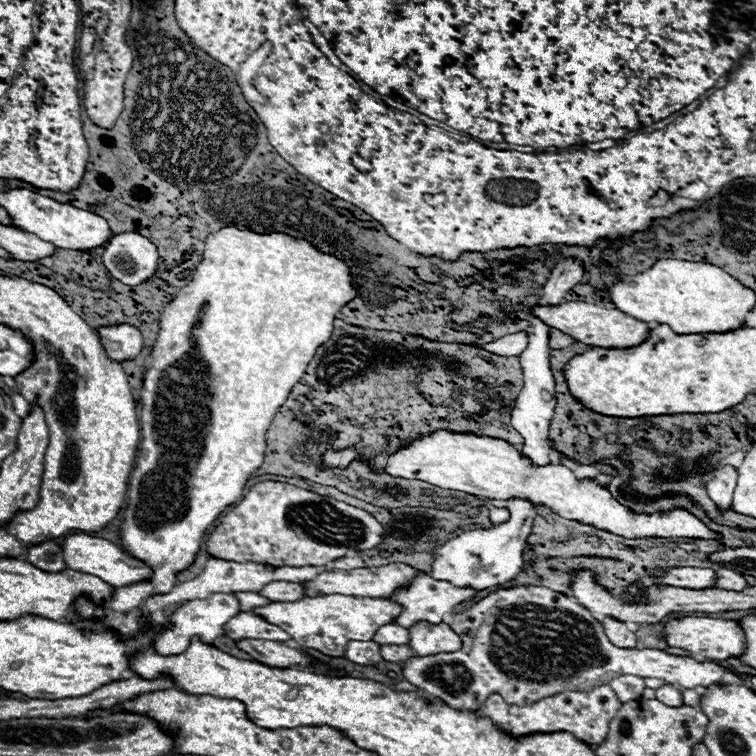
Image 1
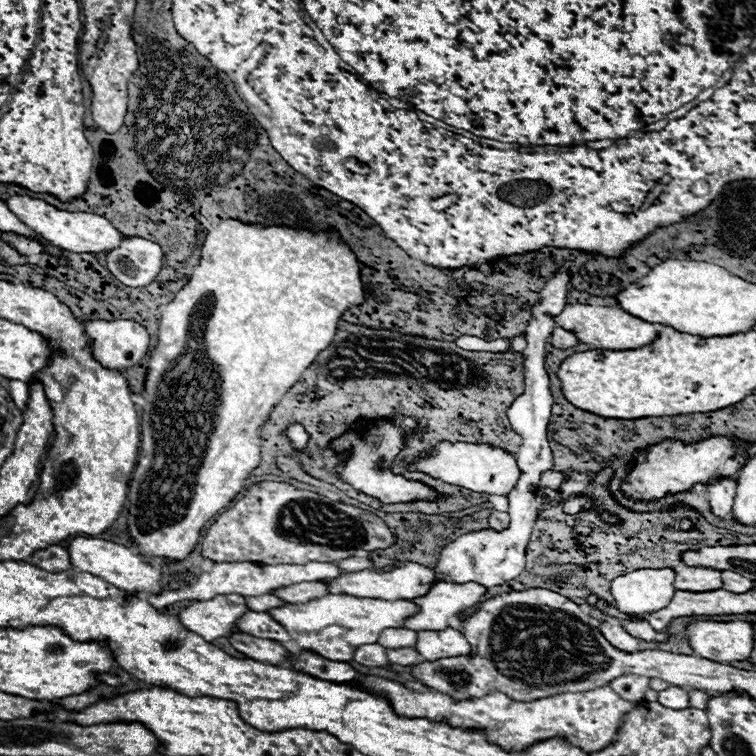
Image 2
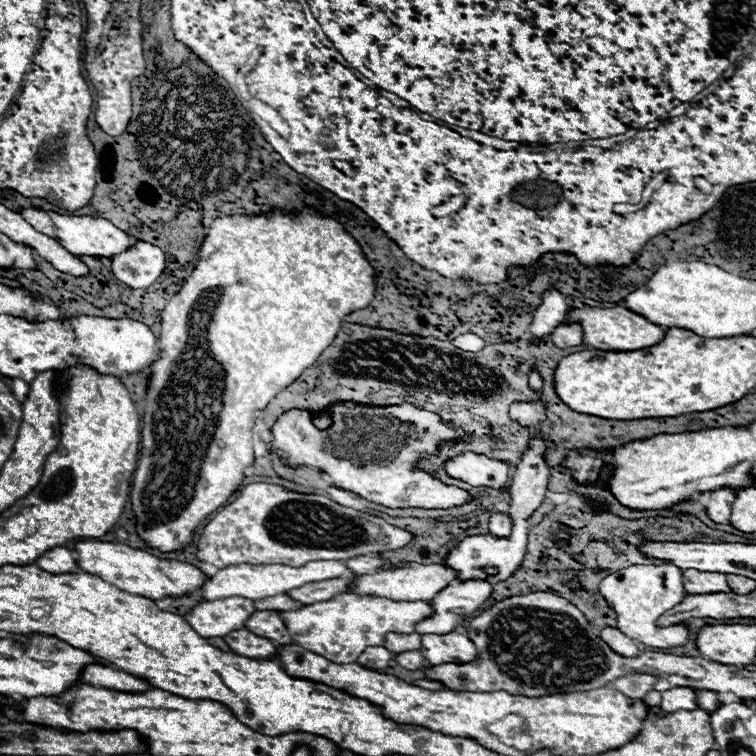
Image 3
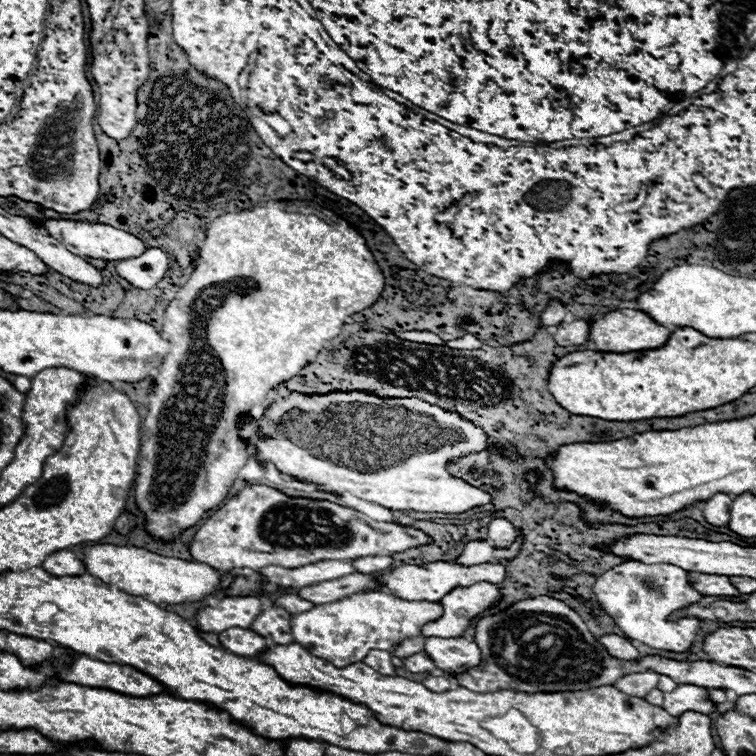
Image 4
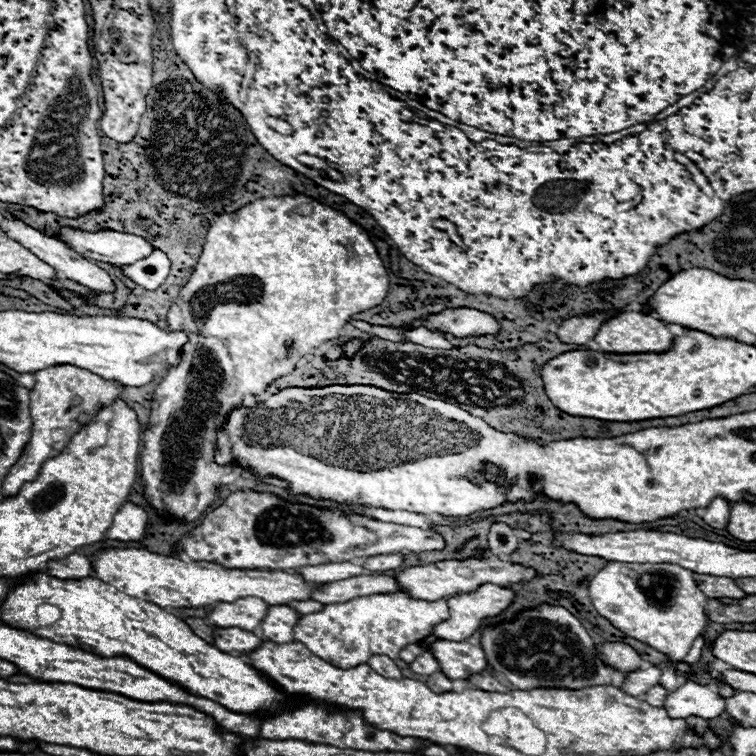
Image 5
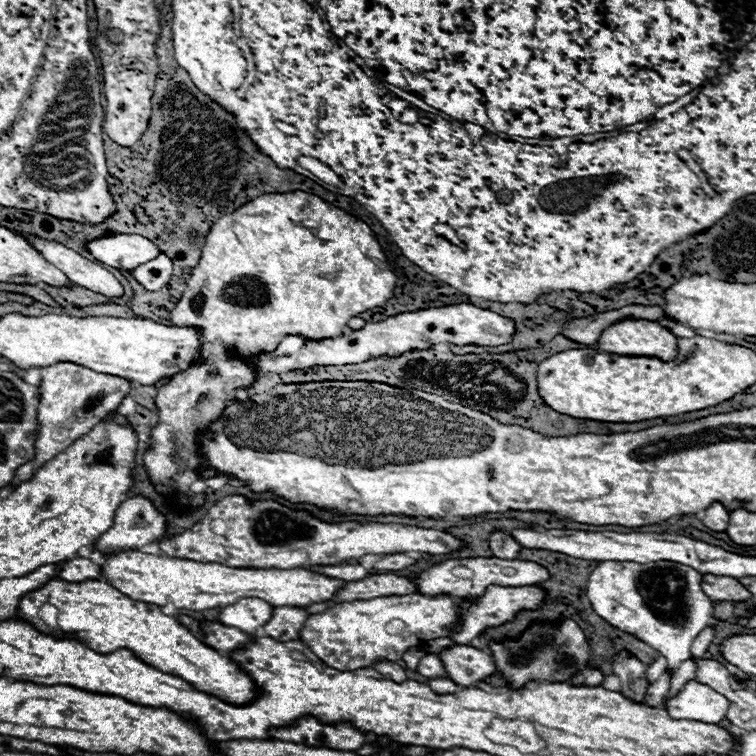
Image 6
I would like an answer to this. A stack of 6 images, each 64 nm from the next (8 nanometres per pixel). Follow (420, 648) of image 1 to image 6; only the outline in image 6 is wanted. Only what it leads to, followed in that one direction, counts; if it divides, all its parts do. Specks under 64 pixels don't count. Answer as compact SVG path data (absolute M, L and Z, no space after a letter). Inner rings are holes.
M454 644L450 648L444 648L438 658L442 660L448 678L462 686L478 684L496 672L492 656L468 644Z

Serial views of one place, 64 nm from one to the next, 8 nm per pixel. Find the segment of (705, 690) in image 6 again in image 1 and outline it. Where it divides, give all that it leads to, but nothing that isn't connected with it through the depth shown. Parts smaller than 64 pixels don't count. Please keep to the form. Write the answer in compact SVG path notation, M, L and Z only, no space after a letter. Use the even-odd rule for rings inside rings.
M664 684L664 686L660 686L660 688L656 690L656 698L658 698L660 702L664 702L666 706L680 706L680 704L682 704L680 690L676 690L674 686L668 686L668 684Z

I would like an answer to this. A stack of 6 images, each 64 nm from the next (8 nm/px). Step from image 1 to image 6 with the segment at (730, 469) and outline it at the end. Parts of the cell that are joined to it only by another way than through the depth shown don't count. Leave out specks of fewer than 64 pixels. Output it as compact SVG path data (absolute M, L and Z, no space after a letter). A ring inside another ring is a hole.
M712 502L710 508L704 510L702 522L714 532L724 532L728 526L728 516L730 516L730 512L720 502Z

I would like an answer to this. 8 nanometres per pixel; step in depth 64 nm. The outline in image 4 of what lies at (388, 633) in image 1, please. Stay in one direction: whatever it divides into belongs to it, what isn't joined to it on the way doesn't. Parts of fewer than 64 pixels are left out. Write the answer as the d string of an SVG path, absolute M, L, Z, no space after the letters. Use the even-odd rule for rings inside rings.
M416 636L416 638L406 638L402 640L396 648L394 648L394 656L398 658L404 658L404 656L410 656L410 654L416 654L424 648L424 636Z

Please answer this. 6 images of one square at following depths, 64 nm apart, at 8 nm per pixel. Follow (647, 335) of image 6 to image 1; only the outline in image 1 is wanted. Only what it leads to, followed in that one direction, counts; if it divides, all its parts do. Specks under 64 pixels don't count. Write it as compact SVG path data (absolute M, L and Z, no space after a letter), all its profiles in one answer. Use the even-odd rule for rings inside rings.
M564 302L558 306L532 306L530 310L532 316L548 324L550 328L558 328L564 334L572 336L574 340L598 348L630 348L638 346L640 342L646 340L646 334L650 332L650 326L616 310L616 308L600 308L596 304L586 304L586 302Z

